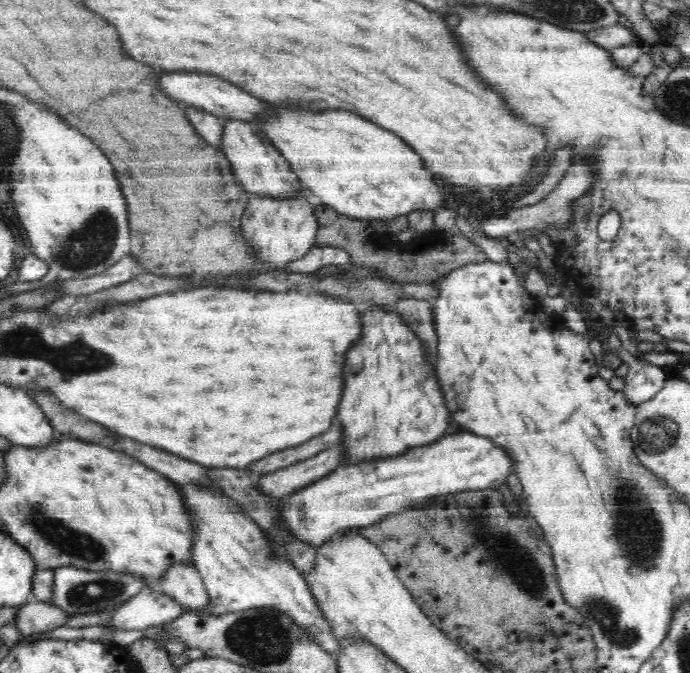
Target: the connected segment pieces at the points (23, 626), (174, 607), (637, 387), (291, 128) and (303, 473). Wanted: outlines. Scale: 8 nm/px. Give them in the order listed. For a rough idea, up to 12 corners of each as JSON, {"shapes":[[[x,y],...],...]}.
{"shapes":[[[54,604],[22,605],[12,623],[26,637],[64,626],[70,616]],[[142,589],[110,617],[111,631],[165,626],[186,612],[160,590]],[[613,352],[629,364],[622,391],[639,405],[656,396],[667,381],[663,367]],[[278,107],[258,126],[346,217],[446,209],[396,134]],[[342,448],[324,450],[259,476],[258,492],[282,499],[341,466]]]}

